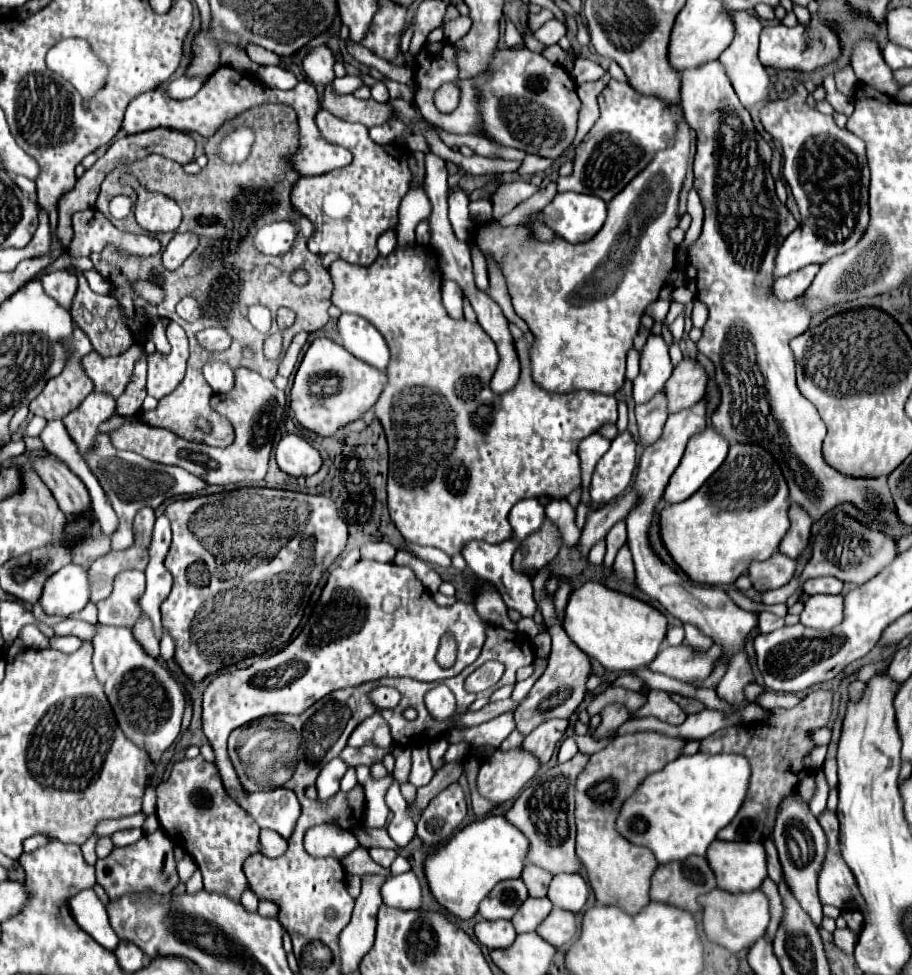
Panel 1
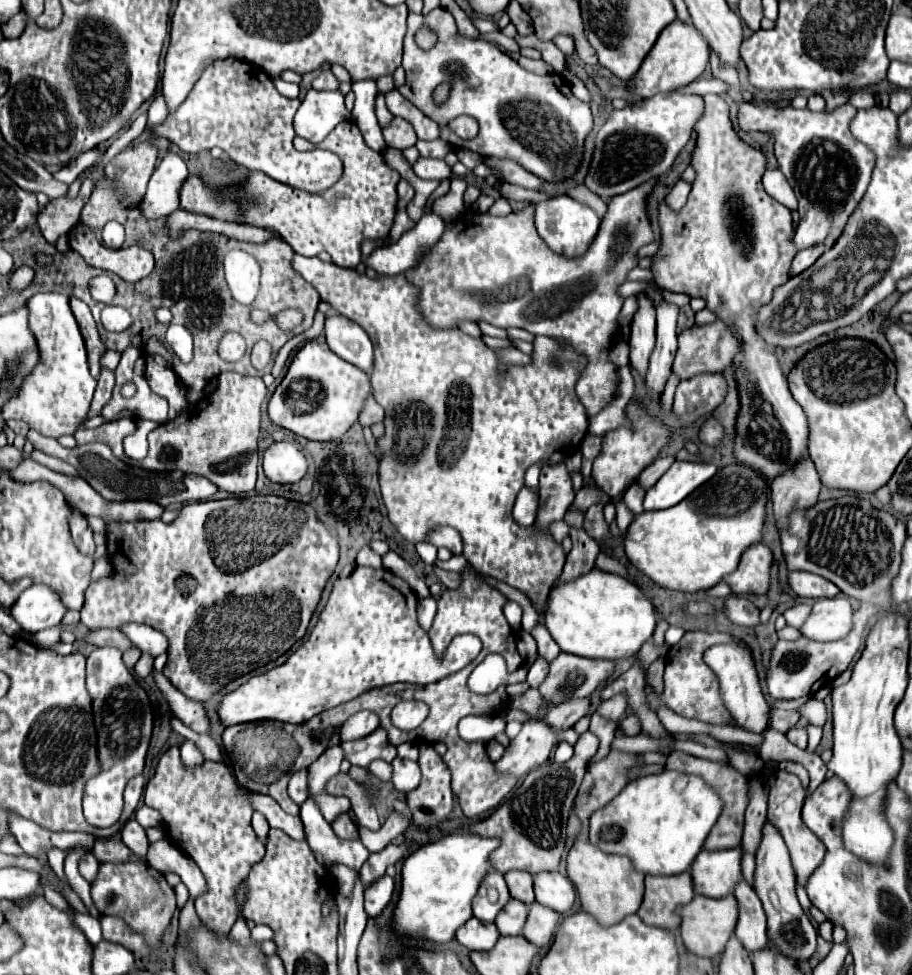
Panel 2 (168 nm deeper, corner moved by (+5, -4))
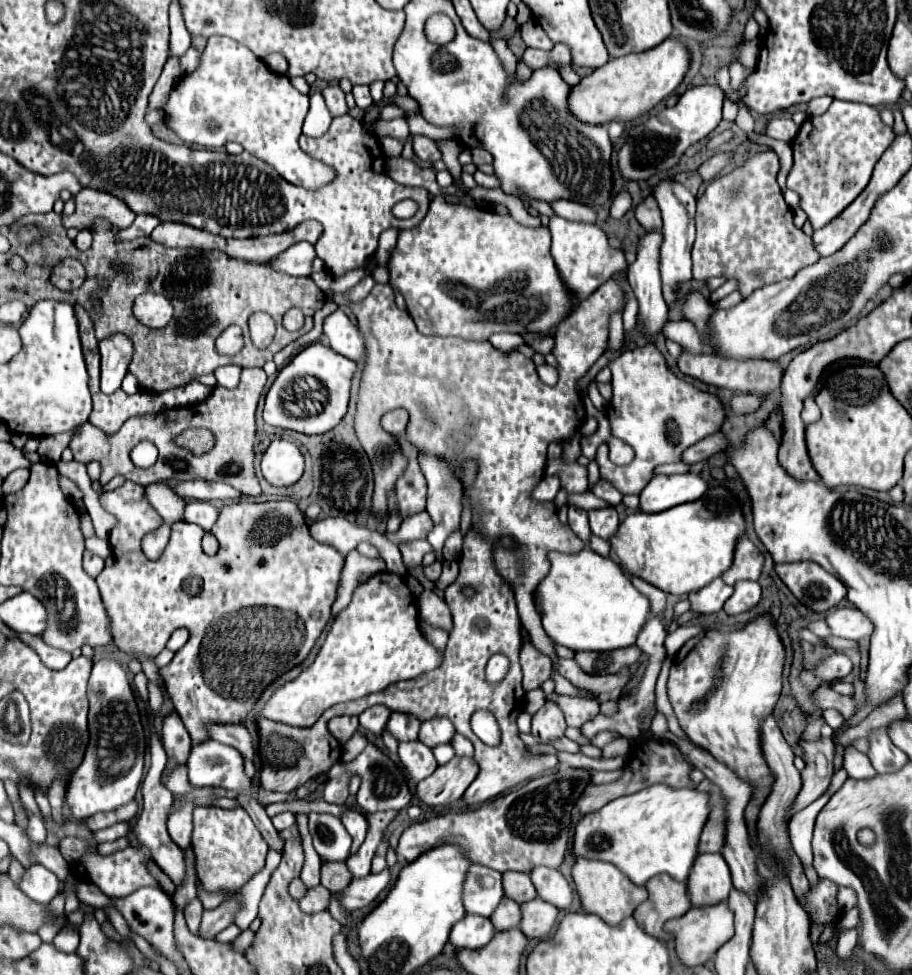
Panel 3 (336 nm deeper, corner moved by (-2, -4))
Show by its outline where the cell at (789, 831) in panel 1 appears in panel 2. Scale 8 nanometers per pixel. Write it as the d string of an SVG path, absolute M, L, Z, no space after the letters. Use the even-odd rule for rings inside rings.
M778 772L772 780L770 780L770 792L768 792L768 820L770 824L776 826L776 830L782 834L788 852L790 852L790 860L792 860L792 868L796 874L796 882L800 886L806 886L810 874L822 864L822 858L826 856L826 848L822 846L822 842L816 838L816 834L806 828L806 824L800 818L800 810L804 804L804 788L800 786L800 780L794 774L788 772Z

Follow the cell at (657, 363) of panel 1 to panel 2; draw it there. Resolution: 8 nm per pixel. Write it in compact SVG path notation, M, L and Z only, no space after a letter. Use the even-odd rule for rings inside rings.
M640 294L638 296L640 308L632 320L632 334L630 334L630 366L642 378L648 374L650 354L654 352L654 334L656 334L656 310L652 302Z

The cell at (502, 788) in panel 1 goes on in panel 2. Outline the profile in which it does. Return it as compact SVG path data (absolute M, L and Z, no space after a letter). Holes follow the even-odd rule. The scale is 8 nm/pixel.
M542 720L526 722L520 734L506 746L502 758L494 762L494 768L498 774L522 778L548 760L556 742L556 734Z

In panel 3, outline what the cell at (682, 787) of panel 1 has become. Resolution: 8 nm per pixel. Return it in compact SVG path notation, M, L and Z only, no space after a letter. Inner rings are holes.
M655 784L583 816L573 834L573 856L611 862L637 886L645 886L657 874L669 874L685 882L697 856L697 844L707 816L709 796L705 792Z

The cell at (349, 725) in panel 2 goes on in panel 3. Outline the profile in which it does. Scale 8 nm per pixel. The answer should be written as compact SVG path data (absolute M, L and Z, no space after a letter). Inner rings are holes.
M377 704L377 706L371 706L365 712L361 712L359 714L359 722L367 732L381 734L383 728L385 728L385 722L389 720L389 714L391 714L391 710L387 706Z

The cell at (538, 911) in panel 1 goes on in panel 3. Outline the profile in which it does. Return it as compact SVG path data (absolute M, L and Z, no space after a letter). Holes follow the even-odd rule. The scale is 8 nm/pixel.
M503 898L497 906L497 910L493 912L493 926L495 930L511 930L517 928L521 920L521 906L509 898Z

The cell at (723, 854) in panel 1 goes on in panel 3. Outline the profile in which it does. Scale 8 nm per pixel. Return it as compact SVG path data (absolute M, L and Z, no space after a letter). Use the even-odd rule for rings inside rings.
M699 854L687 878L691 906L711 906L727 900L731 874L721 854Z

